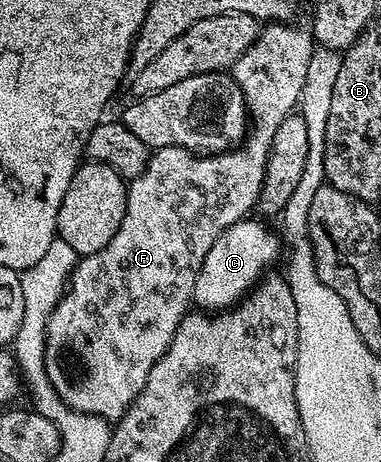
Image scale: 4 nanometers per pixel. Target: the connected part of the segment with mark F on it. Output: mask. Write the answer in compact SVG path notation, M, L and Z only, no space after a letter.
M290 22L267 23L259 31L258 39L255 40L254 45L232 65L232 75L240 86L242 97L245 98L249 115L252 117L252 127L249 129L244 143L228 152L206 155L187 152L185 148L157 149L151 155L144 174L129 181L126 190L126 213L120 222L120 230L116 230L112 242L108 242L108 246L104 246L104 250L79 259L78 267L70 276L70 283L62 301L54 308L54 313L51 314L50 322L46 327L46 359L44 364L46 377L52 381L58 390L58 399L62 400L71 412L83 412L86 416L100 416L107 422L121 420L122 415L130 408L130 403L144 390L152 366L156 366L158 359L168 351L170 344L174 341L174 335L178 333L180 322L191 307L194 283L198 277L198 271L202 268L204 258L208 258L208 250L212 250L216 238L220 238L222 232L228 231L238 220L247 219L248 214L255 211L258 195L262 192L262 183L266 177L266 163L270 157L270 147L276 138L280 122L284 122L284 118L291 115L299 107L302 99L302 87L308 74L308 62L316 47L315 41L307 29L305 32L304 29L293 28L292 25L293 23Z

